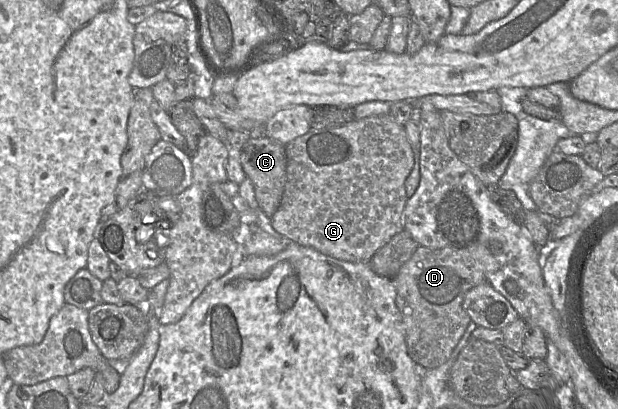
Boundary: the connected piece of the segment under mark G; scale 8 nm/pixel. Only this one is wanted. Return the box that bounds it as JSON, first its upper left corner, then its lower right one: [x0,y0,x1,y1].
[270,115,414,263]

